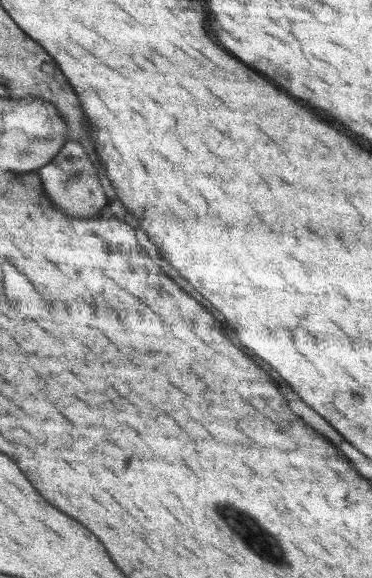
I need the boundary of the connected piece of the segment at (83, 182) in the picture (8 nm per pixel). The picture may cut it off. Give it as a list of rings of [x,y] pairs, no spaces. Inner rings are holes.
[[[67,141],[57,155],[39,168],[43,189],[49,195],[55,209],[65,215],[77,218],[95,218],[103,215],[103,208],[107,205],[107,187],[101,178],[97,164],[89,158],[85,148],[77,141]]]

